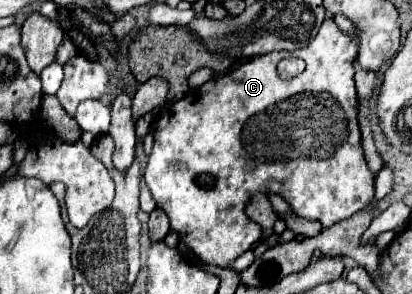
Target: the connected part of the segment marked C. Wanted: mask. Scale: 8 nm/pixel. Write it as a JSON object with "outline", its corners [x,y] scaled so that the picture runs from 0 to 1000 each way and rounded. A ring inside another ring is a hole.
{"outline":[[[791,65],[743,167],[626,187],[558,255],[505,276],[422,350],[408,425],[374,466],[350,609],[379,697],[408,731],[417,786],[427,786],[495,895],[553,908],[636,813],[631,765],[607,752],[592,724],[597,684],[621,650],[655,650],[689,670],[718,731],[772,745],[786,772],[879,718],[908,677],[908,602],[888,561],[874,486],[869,337],[859,296],[864,187],[869,119],[845,126],[820,99],[811,65]],[[684,194],[738,201],[738,248],[684,276],[670,248],[670,221]]]}

